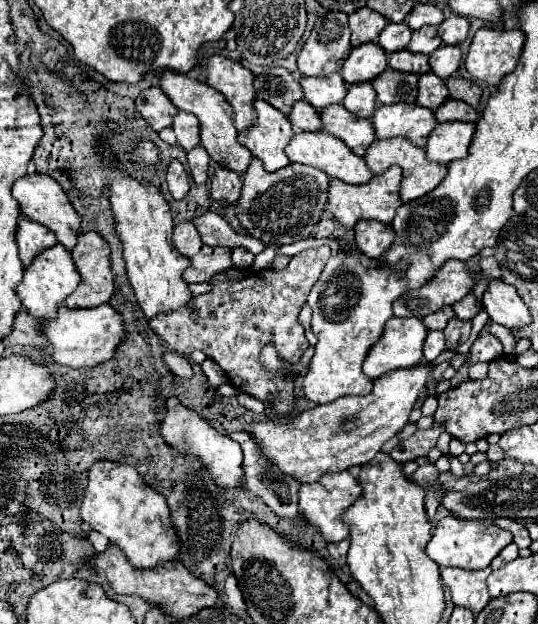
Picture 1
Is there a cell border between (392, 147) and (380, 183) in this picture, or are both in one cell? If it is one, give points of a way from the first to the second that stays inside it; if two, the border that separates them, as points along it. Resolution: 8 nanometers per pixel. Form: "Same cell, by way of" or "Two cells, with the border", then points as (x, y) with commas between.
Two cells, with the border (374, 175), (386, 172), (392, 165), (399, 165), (402, 171), (399, 194), (401, 202), (404, 203)

